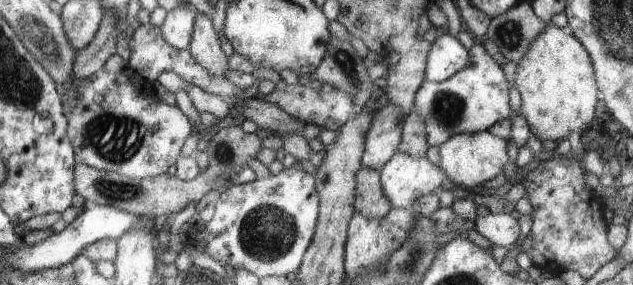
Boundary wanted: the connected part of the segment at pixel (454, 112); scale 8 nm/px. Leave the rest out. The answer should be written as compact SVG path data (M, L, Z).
M475 41L470 49L470 66L441 82L424 80L415 93L412 109L423 119L427 133L427 147L441 147L459 133L474 134L487 131L491 125L511 121L511 140L518 146L528 145L531 135L527 120L515 113L509 105L509 83L503 73L503 65L495 63L483 49L483 43Z

